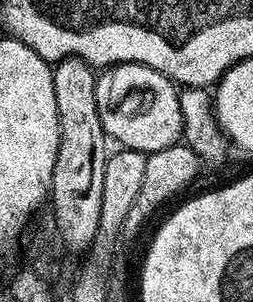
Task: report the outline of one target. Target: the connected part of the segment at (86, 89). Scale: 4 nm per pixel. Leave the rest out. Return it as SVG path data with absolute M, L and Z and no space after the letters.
M65 57L63 60L56 62L52 66L53 82L55 83L55 111L59 115L59 151L55 155L55 171L53 172L53 188L51 190L51 205L53 201L53 221L57 224L57 233L60 244L65 244L73 253L84 254L88 250L89 245L95 239L95 231L99 231L99 207L103 203L103 167L107 163L111 152L110 146L105 146L107 136L104 131L103 123L100 122L99 108L96 103L95 91L98 74L95 72L94 66L88 65L83 59L78 57Z

